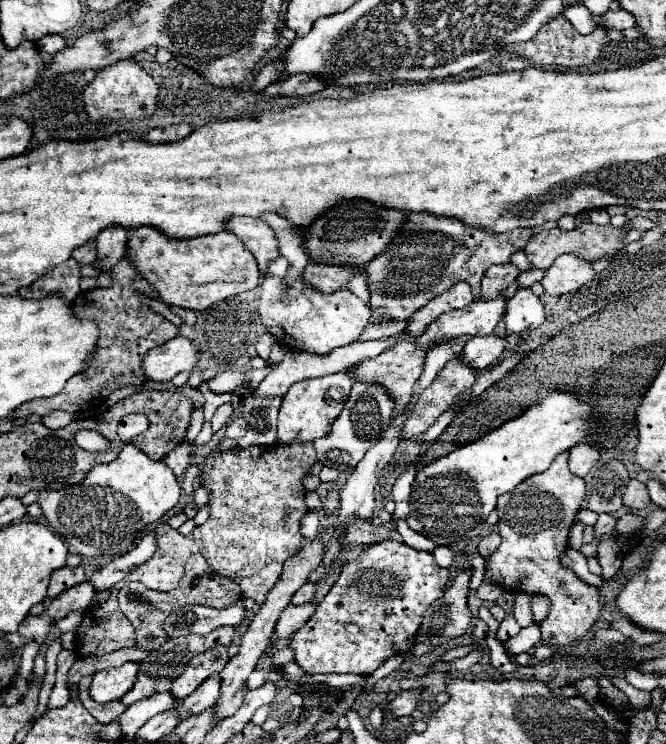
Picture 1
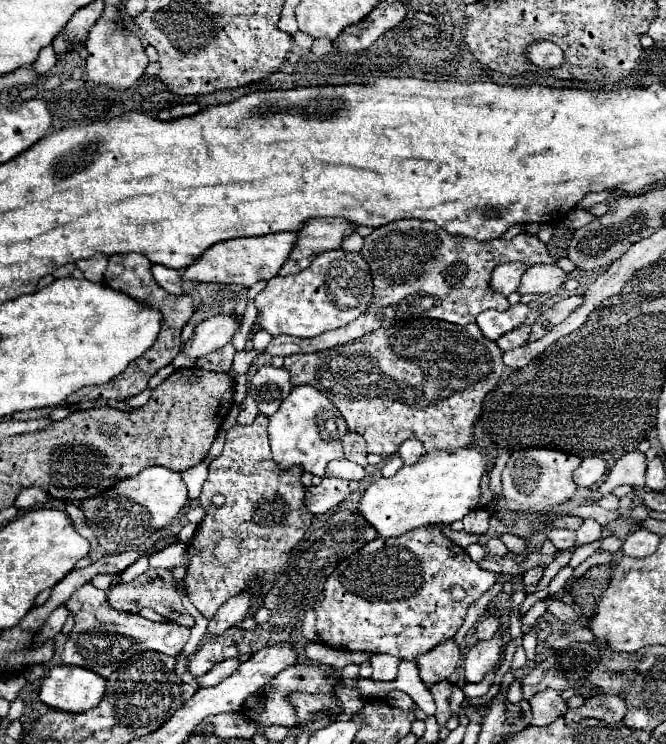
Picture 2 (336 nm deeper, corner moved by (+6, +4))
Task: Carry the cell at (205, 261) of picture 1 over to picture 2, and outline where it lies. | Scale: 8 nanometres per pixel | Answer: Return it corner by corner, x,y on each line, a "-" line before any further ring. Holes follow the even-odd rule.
279,232
259,238
225,240
223,244
211,246
195,264
191,264
191,268
185,268
181,272
181,278
193,282
221,282
221,284
239,284
251,288
259,280
271,280
273,276
277,276
279,268
289,258
295,242
297,242
297,232

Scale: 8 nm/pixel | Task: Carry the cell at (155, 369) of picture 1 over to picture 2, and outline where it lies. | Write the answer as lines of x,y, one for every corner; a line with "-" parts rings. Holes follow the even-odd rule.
219,314
209,320
203,320
195,328
187,344
183,346
183,352
195,358
207,356
209,352
229,344
239,328
241,328
241,318
237,318
235,314

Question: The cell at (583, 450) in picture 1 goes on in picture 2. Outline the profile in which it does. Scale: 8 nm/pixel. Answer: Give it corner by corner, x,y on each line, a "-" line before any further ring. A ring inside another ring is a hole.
591,456
591,458
585,458
581,462
581,466
573,472
573,480
581,488
589,488
589,486
597,484
603,478
605,470
607,470
605,462
601,458
597,458
597,456

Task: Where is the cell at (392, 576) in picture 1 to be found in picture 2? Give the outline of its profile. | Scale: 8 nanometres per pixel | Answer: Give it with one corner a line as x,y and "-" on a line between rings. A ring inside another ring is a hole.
439,524
415,528
399,538
375,538
361,550
345,558
335,572
327,578
323,600
315,608
319,624
319,638
333,648
363,650
373,654
391,654
401,660
413,660
423,652
429,652
437,644
455,636
465,620
467,608
479,600
501,574
481,570
467,552
443,536
-
461,586
465,590
463,600
451,596
451,588

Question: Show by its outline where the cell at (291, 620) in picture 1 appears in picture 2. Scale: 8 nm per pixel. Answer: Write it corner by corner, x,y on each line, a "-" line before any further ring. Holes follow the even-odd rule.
233,658
233,660
223,660
223,662
215,664
207,674
195,678
195,684
197,684
199,688
215,686
215,684
219,684
221,680
225,680
227,676
231,676
231,674
237,670
237,666
239,666
239,660
237,660
237,658

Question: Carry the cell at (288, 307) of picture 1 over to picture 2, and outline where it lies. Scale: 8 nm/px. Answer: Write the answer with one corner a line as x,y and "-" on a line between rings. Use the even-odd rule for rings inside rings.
327,250
321,252
309,268
291,276
275,276
267,288
257,294
261,328
271,336
299,336
313,338
327,330
341,328
363,314
371,302
373,284
367,262
359,252

